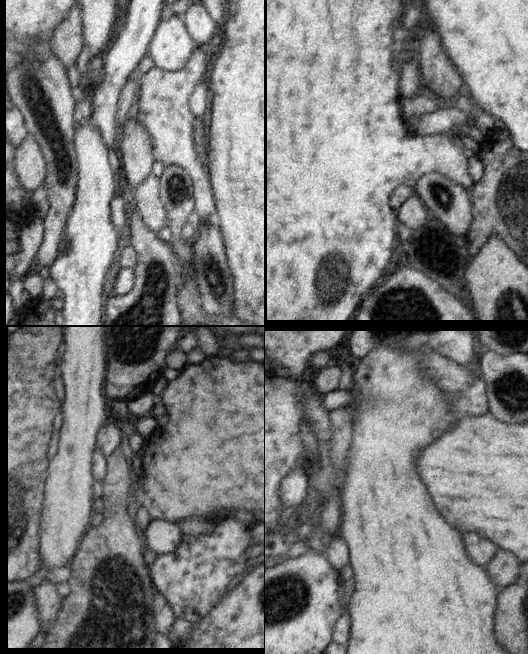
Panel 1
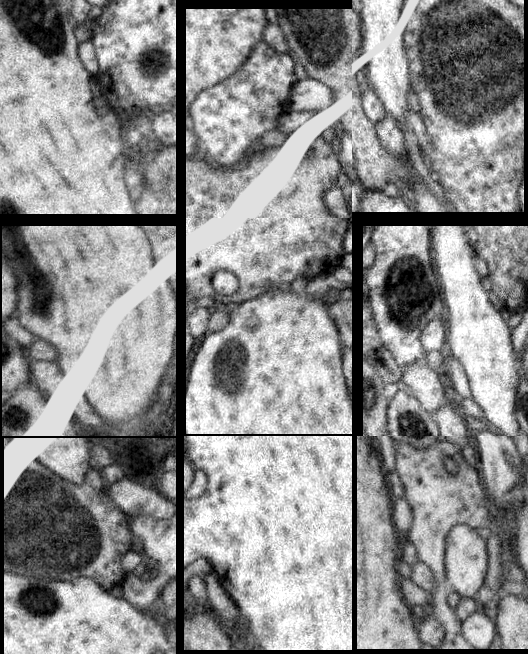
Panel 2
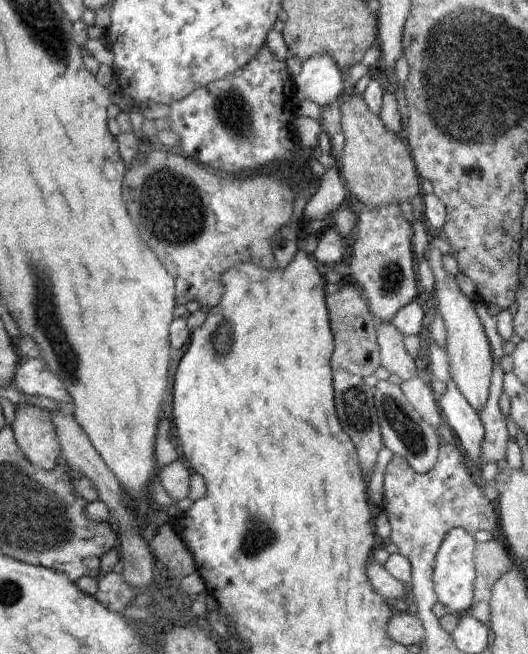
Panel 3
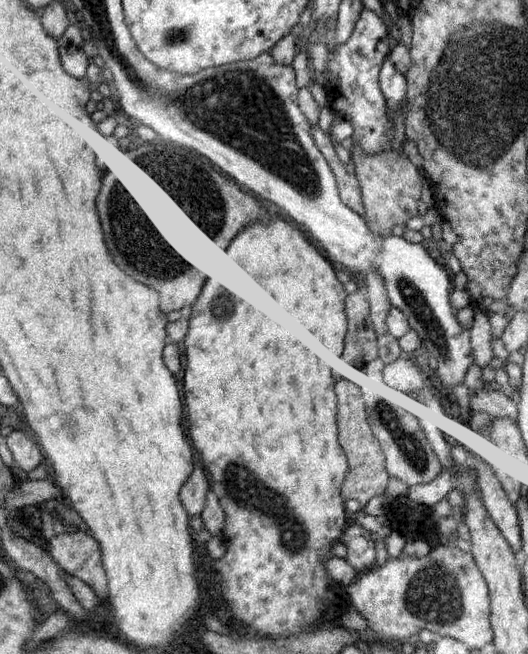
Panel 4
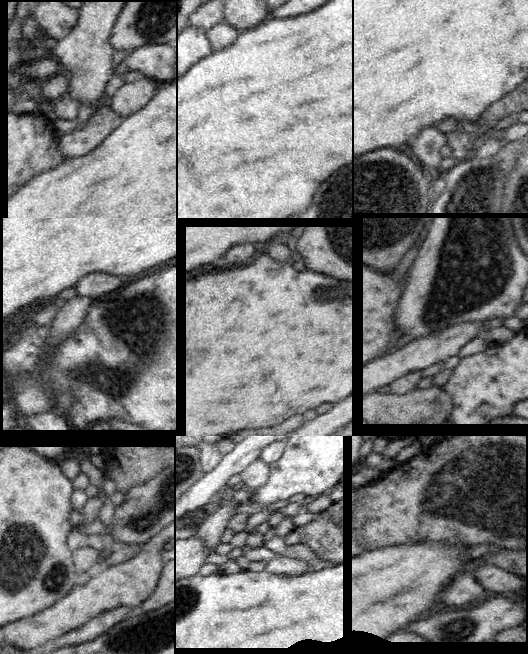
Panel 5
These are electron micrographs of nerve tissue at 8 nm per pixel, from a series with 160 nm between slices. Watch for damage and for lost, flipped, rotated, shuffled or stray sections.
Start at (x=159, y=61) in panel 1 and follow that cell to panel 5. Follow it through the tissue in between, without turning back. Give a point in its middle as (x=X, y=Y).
(x=24, y=503)

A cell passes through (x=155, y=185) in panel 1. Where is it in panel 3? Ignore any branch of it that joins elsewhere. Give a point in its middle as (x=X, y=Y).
(x=391, y=343)

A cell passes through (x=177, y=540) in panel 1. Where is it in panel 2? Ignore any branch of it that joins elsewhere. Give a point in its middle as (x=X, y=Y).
(x=307, y=95)

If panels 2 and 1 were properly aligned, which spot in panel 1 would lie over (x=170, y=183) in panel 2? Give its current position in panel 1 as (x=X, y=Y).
(x=300, y=488)

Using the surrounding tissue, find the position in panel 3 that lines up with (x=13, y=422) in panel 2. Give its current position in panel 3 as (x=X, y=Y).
(x=22, y=423)

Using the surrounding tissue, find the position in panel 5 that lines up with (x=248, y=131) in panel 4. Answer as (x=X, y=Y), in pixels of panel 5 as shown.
(x=459, y=276)

